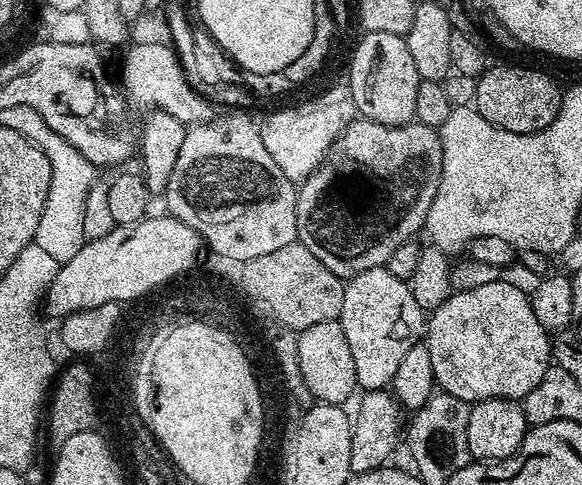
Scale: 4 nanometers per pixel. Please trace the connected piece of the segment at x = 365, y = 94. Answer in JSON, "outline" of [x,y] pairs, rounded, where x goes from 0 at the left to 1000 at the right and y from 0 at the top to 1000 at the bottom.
{"outline":[[[629,66],[620,74],[601,128],[598,167],[610,229],[627,249],[662,260],[696,260],[713,249],[715,181],[722,163],[696,76],[674,66]]]}

